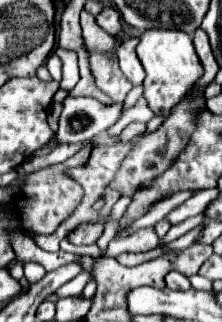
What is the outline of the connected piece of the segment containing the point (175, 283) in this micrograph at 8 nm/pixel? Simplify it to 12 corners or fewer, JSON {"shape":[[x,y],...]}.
{"shape":[[169,272],[165,276],[167,288],[189,290],[187,276],[179,272]]}

